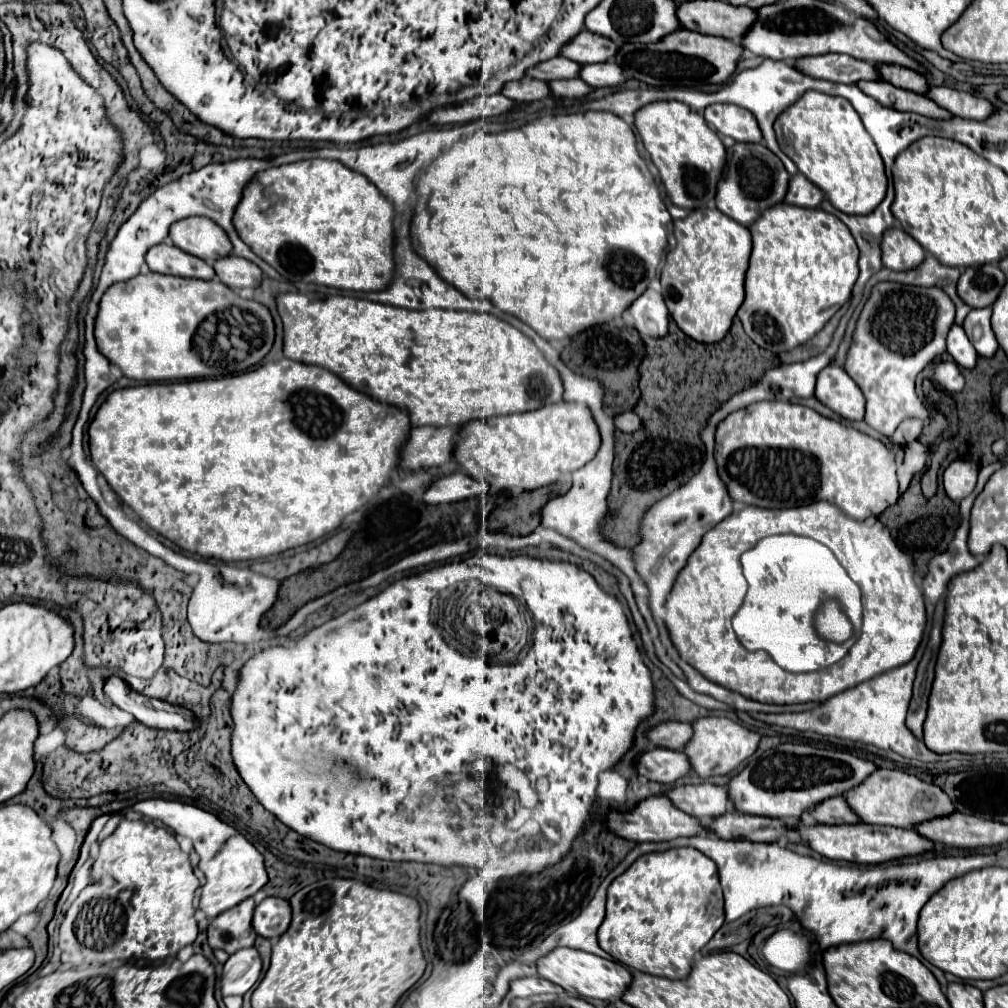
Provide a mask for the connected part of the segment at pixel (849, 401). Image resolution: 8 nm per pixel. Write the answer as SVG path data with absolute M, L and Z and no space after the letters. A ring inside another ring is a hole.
M831 365L819 375L815 397L845 419L861 421L865 415L863 391L843 367Z

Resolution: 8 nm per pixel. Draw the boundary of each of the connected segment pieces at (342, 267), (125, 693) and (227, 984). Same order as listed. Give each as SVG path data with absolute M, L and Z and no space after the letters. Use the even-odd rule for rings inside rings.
M311 159L311 161L297 161L297 163L289 163L289 165L281 165L281 167L273 167L267 171L261 171L259 175L255 175L255 179L245 187L243 191L243 199L235 211L235 229L239 231L239 237L263 259L267 261L273 269L277 269L285 279L297 283L297 281L305 281L305 283L315 283L315 285L327 285L327 287L335 287L335 289L347 289L347 291L383 291L387 289L387 285L395 279L395 261L393 261L393 247L395 247L395 235L393 235L393 217L395 217L395 207L393 203L361 173L345 167L339 161L331 161L331 159ZM279 193L279 201L275 203L273 197L269 199L269 195Z
M117 675L105 679L103 691L113 705L131 713L139 723L147 727L173 731L189 731L191 727L195 727L195 717L189 709L139 695L137 691L131 691L131 687Z
M255 947L235 951L225 967L221 977L221 993L223 995L245 995L261 975L261 957Z

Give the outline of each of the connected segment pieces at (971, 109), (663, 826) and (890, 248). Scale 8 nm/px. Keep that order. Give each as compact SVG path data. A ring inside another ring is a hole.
M931 87L927 97L933 99L943 109L951 111L953 115L965 117L965 119L983 121L991 113L995 113L995 107L987 99L981 99L981 97L975 97L971 93L951 89L951 87Z
M665 795L645 799L633 811L629 811L629 813L609 811L607 827L613 833L617 833L619 837L631 839L635 843L643 843L643 841L671 841L671 839L677 839L677 837L695 837L695 835L709 833L709 829L697 817L693 817L693 815L677 809L669 801L669 797L665 797Z
M893 227L883 235L883 263L893 271L911 271L925 259L925 249L901 227Z

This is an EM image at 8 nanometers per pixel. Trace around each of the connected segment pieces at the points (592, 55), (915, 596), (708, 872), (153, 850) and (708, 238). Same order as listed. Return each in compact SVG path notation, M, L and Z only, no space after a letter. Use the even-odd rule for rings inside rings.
M585 29L571 43L567 43L567 47L563 47L561 55L577 61L581 65L587 65L587 63L609 61L617 55L617 51L619 51L617 43L613 43L611 39L607 39L603 35L595 35L595 33Z
M815 501L803 507L782 509L749 505L723 519L723 523L703 537L703 543L681 571L679 583L675 583L671 599L667 599L665 623L679 655L709 681L759 703L789 705L809 701L821 703L875 675L909 663L923 639L927 615L923 591L913 577L911 559L897 547L891 531L877 517L857 521L827 501ZM779 533L795 533L823 543L861 587L861 635L851 645L849 653L827 671L787 673L777 663L771 663L767 653L747 651L731 627L731 619L743 605L747 593L739 557L763 537Z
M677 847L663 853L639 857L607 891L607 915L599 927L599 945L619 963L651 973L657 977L683 979L691 973L693 957L709 943L709 939L725 923L723 893L719 885L717 865L697 849Z
M123 819L119 827L99 843L99 855L91 867L91 883L73 901L59 929L59 949L63 939L63 949L67 941L69 961L77 963L109 963L115 959L165 959L175 957L179 949L191 945L197 939L197 921L193 909L195 889L199 879L193 875L191 859L179 849L179 843L165 827L157 827L147 821L127 821Z
M695 209L685 219L673 221L673 233L677 247L667 255L667 263L661 271L661 293L667 309L685 335L701 343L717 343L727 335L737 309L745 301L745 273L753 249L751 231L735 219L723 215L719 209Z

